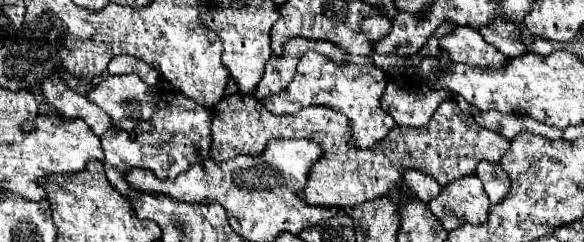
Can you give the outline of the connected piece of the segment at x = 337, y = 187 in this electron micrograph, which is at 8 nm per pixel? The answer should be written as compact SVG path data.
M234 93L234 95L226 95L216 107L214 107L214 117L212 117L212 145L210 145L210 157L212 159L228 159L228 157L236 157L240 153L248 153L248 155L262 155L264 145L268 145L268 141L272 139L314 139L320 147L322 147L322 157L312 165L312 169L308 171L308 181L306 187L298 193L298 197L302 197L306 203L310 205L320 205L320 207L344 207L344 209L352 209L356 205L362 205L366 201L372 201L374 197L384 197L392 187L400 187L400 169L404 167L414 167L420 169L428 175L432 175L440 185L448 185L460 177L466 177L470 173L474 173L478 161L488 159L498 163L500 157L504 157L510 149L510 141L494 131L482 129L474 117L468 113L464 113L458 103L452 101L444 101L434 117L430 119L430 123L426 127L404 127L404 125L396 125L390 129L390 133L378 141L372 149L356 149L352 147L350 123L347 117L341 113L332 113L332 109L326 107L306 107L296 115L272 115L268 113L268 109L254 97L254 95L242 95L242 93Z

